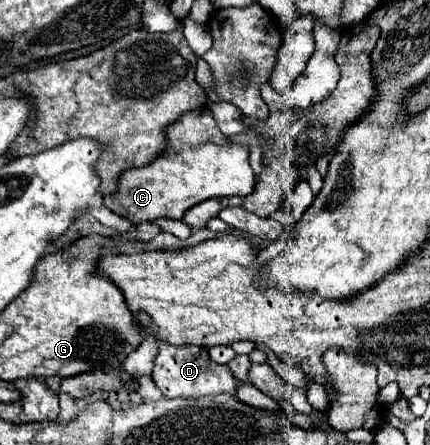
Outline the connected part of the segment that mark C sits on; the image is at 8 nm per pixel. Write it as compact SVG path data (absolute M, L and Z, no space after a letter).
M210 108L186 112L168 130L170 146L150 166L122 174L122 194L104 196L106 206L130 222L156 218L182 218L184 212L208 198L248 196L254 192L254 170L248 160L248 146L230 142L218 128Z

